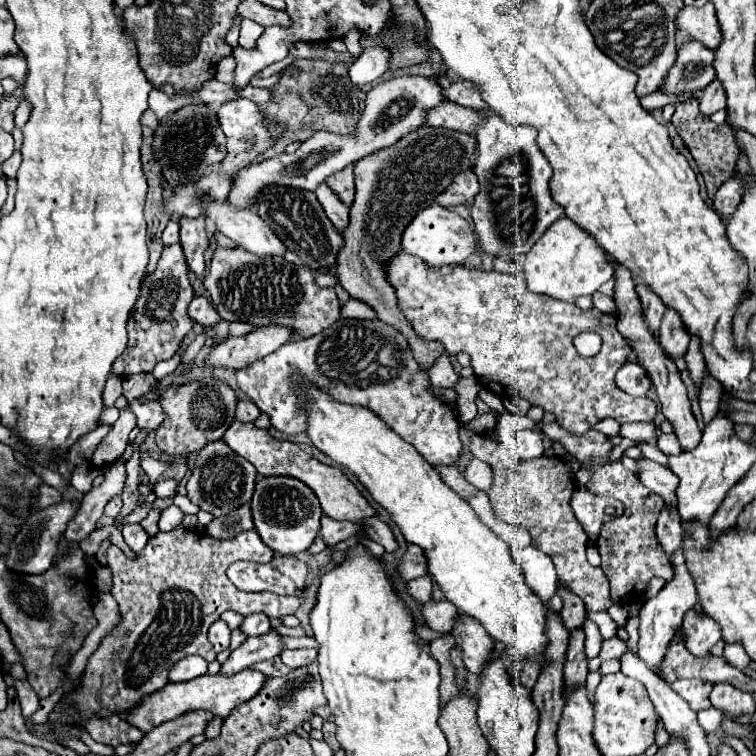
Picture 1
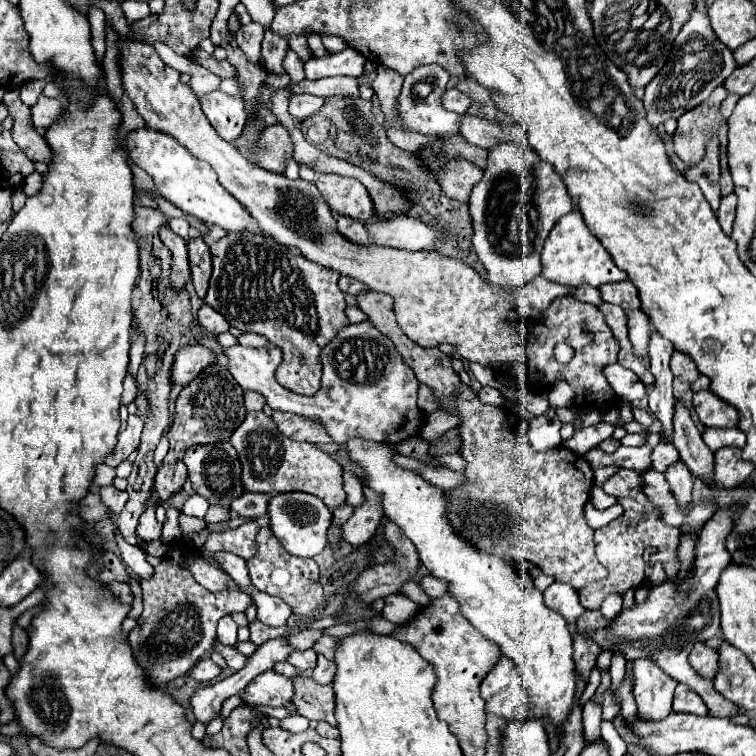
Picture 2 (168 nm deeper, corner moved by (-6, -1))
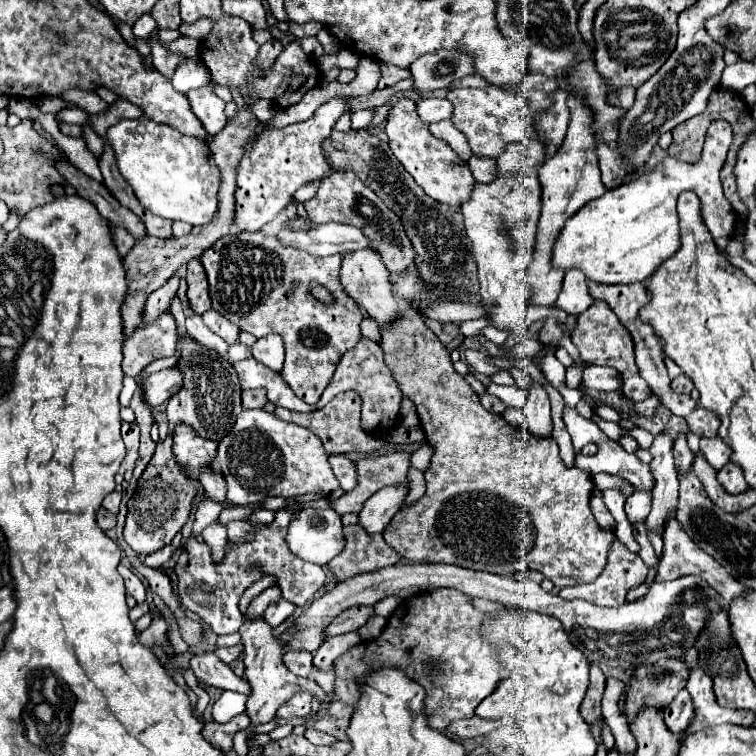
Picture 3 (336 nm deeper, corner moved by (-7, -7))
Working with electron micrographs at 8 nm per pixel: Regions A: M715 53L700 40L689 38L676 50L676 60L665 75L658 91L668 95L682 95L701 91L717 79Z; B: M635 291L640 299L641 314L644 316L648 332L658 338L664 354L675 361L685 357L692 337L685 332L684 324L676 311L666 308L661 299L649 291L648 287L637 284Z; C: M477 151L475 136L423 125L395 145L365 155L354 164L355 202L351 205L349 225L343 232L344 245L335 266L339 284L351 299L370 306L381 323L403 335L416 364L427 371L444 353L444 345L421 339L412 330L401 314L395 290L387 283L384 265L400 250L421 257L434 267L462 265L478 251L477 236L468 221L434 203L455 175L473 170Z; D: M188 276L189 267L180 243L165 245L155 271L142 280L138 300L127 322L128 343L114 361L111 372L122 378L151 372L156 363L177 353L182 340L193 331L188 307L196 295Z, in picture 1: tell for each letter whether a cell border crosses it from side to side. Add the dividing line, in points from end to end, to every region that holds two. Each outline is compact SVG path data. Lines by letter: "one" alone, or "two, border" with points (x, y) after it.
A: one
B: two, border (667, 308), (663, 312), (656, 337)
C: two, border (433, 204), (421, 210), (404, 228), (399, 242), (401, 249)
D: one

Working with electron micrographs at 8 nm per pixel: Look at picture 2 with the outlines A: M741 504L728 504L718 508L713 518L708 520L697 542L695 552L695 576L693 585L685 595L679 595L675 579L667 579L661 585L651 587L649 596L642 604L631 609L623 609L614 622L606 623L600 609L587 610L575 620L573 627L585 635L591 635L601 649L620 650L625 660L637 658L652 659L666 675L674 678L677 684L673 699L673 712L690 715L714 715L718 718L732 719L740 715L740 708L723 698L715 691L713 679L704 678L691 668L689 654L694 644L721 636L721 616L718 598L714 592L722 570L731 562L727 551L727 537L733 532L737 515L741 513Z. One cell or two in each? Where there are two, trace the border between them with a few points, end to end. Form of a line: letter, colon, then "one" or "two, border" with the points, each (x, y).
A: two, border (679, 683), (684, 683), (700, 697), (707, 707), (709, 714)

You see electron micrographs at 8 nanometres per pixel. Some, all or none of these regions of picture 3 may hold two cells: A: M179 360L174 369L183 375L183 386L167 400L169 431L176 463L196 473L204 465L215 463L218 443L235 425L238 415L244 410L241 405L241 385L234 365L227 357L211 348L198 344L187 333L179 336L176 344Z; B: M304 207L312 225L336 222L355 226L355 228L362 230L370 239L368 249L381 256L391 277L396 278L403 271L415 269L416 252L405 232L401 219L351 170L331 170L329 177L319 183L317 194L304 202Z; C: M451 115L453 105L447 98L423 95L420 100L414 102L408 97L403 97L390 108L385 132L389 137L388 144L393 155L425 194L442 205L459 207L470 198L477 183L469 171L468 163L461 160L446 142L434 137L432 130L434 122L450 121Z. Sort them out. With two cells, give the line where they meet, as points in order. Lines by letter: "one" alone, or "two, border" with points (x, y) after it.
A: two, border (172, 431), (180, 423), (188, 424), (203, 438), (212, 439), (217, 443)
B: one
C: two, border (414, 102), (416, 113), (431, 126)

